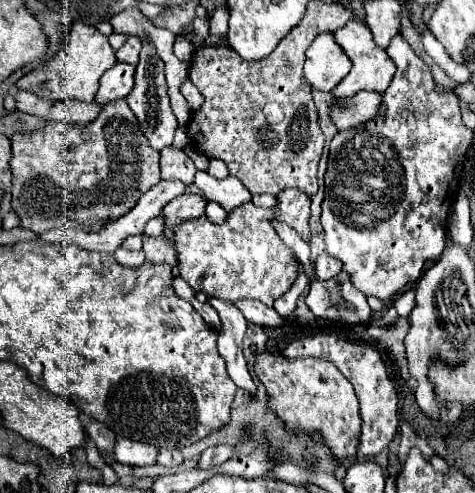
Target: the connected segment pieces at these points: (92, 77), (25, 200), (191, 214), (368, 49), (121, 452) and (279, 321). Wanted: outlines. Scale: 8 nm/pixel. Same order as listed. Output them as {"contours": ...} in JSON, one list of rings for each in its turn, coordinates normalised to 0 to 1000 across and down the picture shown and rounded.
{"contours":[[[[152,45],[139,69],[135,101],[126,101],[109,122],[93,126],[84,138],[67,142],[63,150],[46,154],[34,174],[42,183],[63,183],[101,203],[177,203],[194,207],[206,183],[211,154],[244,130],[240,101],[227,89],[227,77],[211,69],[198,53]]],[[[265,203],[227,207],[215,219],[202,247],[185,256],[143,256],[139,247],[97,247],[93,260],[67,264],[67,272],[29,272],[25,280],[25,325],[21,341],[29,353],[25,381],[25,426],[42,438],[46,462],[76,475],[147,458],[164,467],[206,467],[219,450],[240,450],[278,418],[291,402],[337,369],[337,312],[312,296],[312,280],[295,272],[286,235],[278,231]]],[[[383,394],[375,402],[366,402],[349,422],[345,422],[345,438],[349,438],[349,467],[345,479],[354,491],[362,491],[362,462],[396,442],[417,442],[429,434],[438,406],[429,398],[408,398],[408,394]]],[[[741,41],[733,45],[724,57],[703,65],[707,85],[716,89],[716,97],[728,105],[728,114],[741,122],[741,142],[733,146],[733,154],[699,183],[699,191],[707,199],[724,199],[724,195],[745,195],[758,183],[779,183],[779,187],[813,187],[813,178],[825,166],[834,130],[825,126],[825,118],[813,110],[808,97],[792,93],[792,85],[783,81],[783,65],[766,45]]],[[[248,888],[244,909],[240,909],[240,925],[253,941],[269,941],[278,949],[282,945],[316,945],[316,941],[328,941],[333,909],[320,901],[282,897],[269,888]]],[[[509,609],[497,617],[514,645],[531,657],[543,657],[543,661],[560,661],[560,665],[585,665],[598,657],[598,645],[577,629],[577,625],[564,625],[556,621],[552,613],[539,613],[539,609]]]]}

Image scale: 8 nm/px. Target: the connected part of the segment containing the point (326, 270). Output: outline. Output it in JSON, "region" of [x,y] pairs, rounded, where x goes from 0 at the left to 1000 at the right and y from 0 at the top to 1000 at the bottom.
{"region":[[[674,515],[661,531],[661,548],[669,556],[669,568],[695,568],[699,560],[707,560],[720,548],[720,540],[707,523],[699,523],[691,515]]]}

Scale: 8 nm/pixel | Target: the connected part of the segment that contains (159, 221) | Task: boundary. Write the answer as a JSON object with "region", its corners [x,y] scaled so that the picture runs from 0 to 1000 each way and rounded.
{"region":[[[341,436],[316,446],[303,462],[303,473],[312,479],[341,479],[345,467],[345,440]]]}

